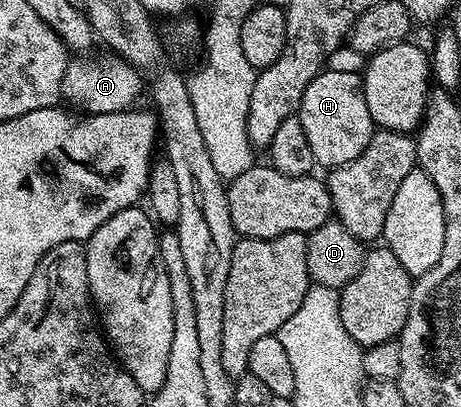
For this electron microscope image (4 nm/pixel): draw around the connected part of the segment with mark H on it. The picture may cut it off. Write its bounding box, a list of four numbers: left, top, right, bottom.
[296,70,376,169]

